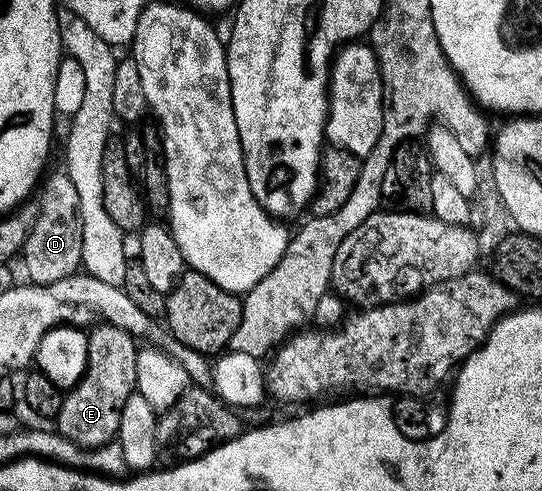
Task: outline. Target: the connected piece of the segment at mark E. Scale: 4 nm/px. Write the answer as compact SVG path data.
M99 322L87 332L87 368L83 376L71 388L66 389L61 410L53 418L54 427L65 438L77 442L77 446L102 448L119 435L119 416L132 392L136 391L137 378L137 340L125 330L106 322Z

